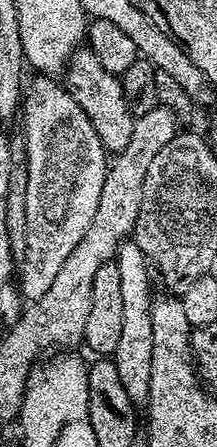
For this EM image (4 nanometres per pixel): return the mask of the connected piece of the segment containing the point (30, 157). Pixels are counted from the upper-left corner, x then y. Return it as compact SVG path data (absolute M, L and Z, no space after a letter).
M42 73L26 84L21 104L22 134L27 137L27 168L29 169L29 189L25 193L25 241L27 248L23 260L17 267L17 286L24 298L30 301L42 297L53 286L61 265L65 265L65 257L77 249L77 241L85 237L85 229L93 221L97 213L97 205L101 201L101 189L105 185L109 153L101 145L101 137L97 137L97 129L93 129L93 121L85 117L85 109L73 101L66 86L58 78Z

